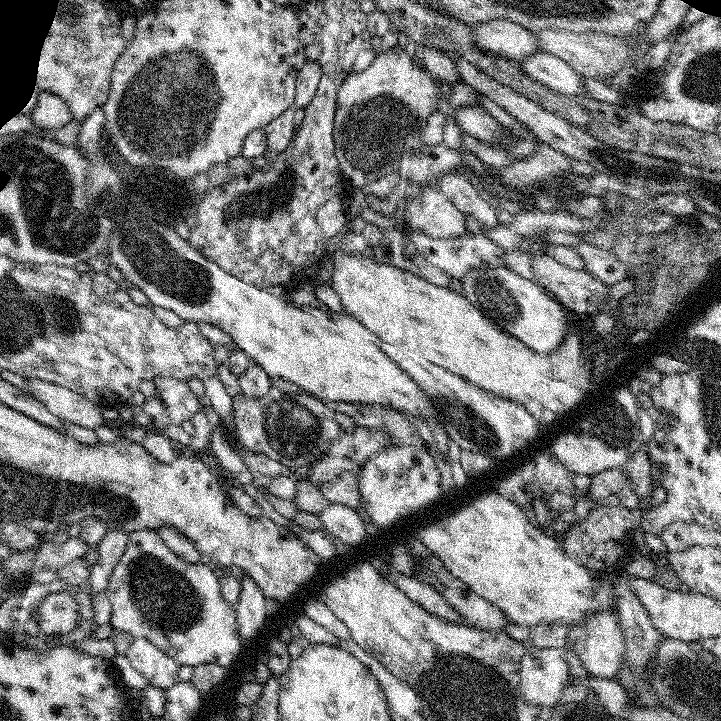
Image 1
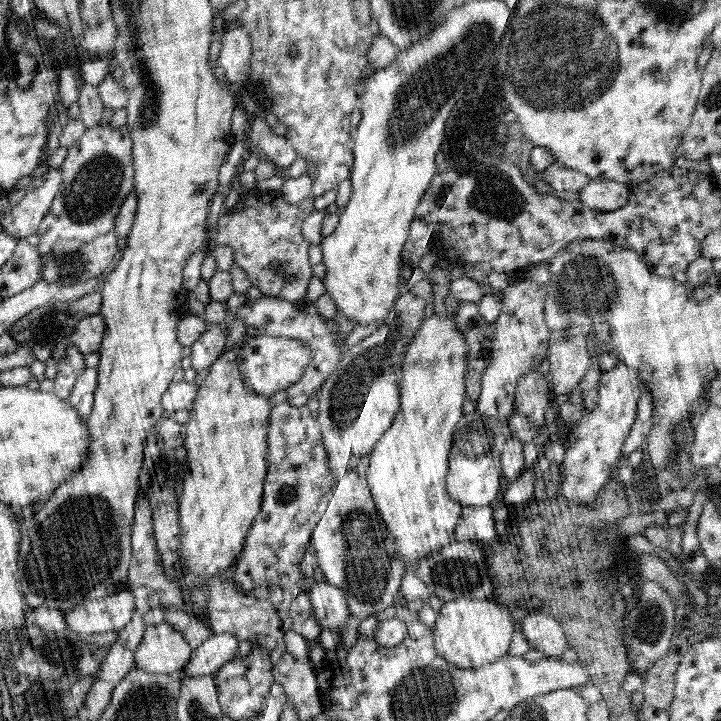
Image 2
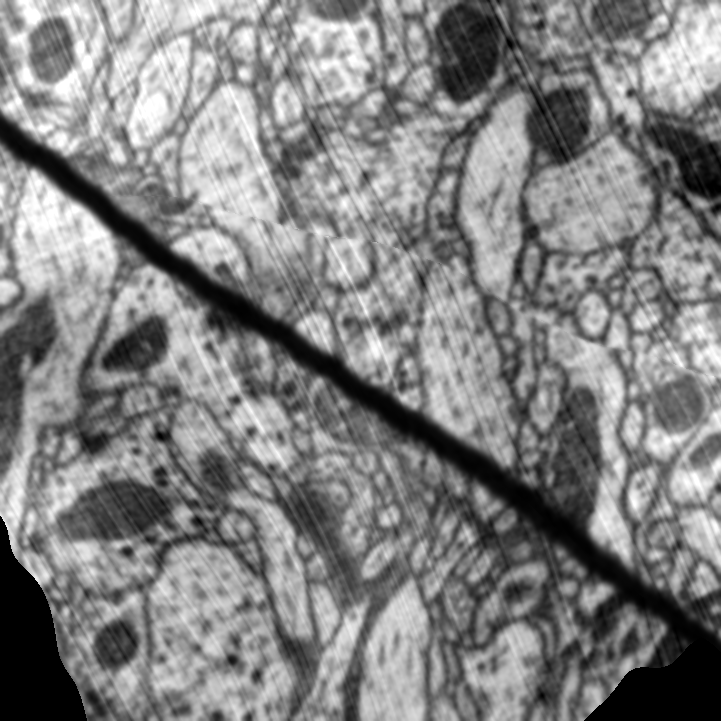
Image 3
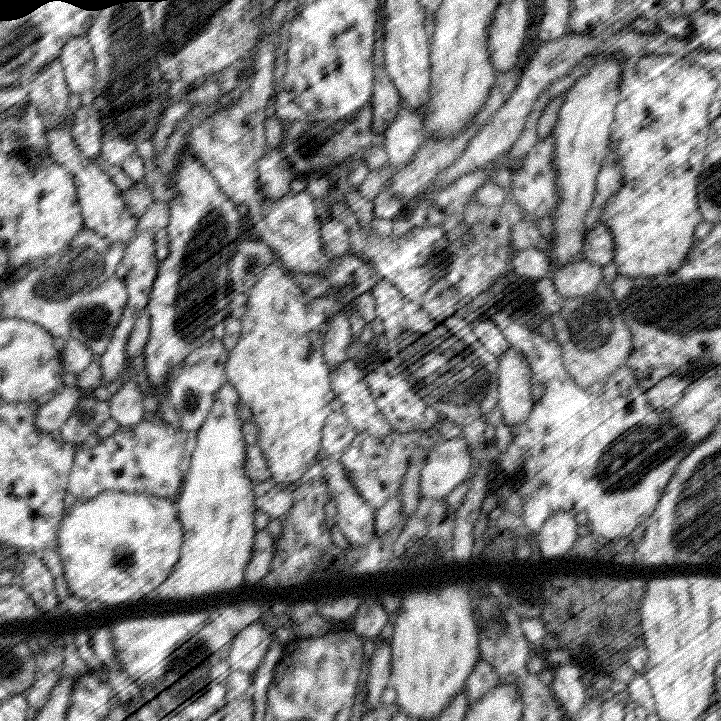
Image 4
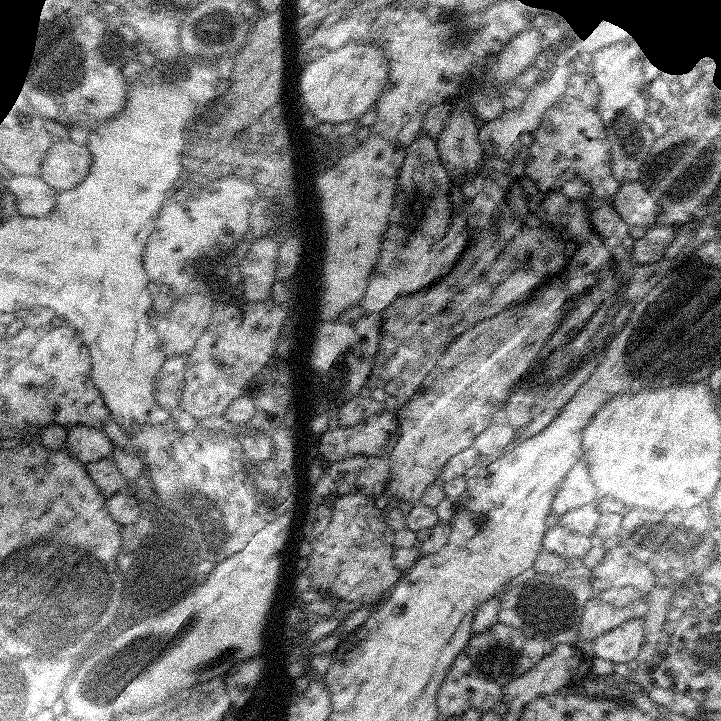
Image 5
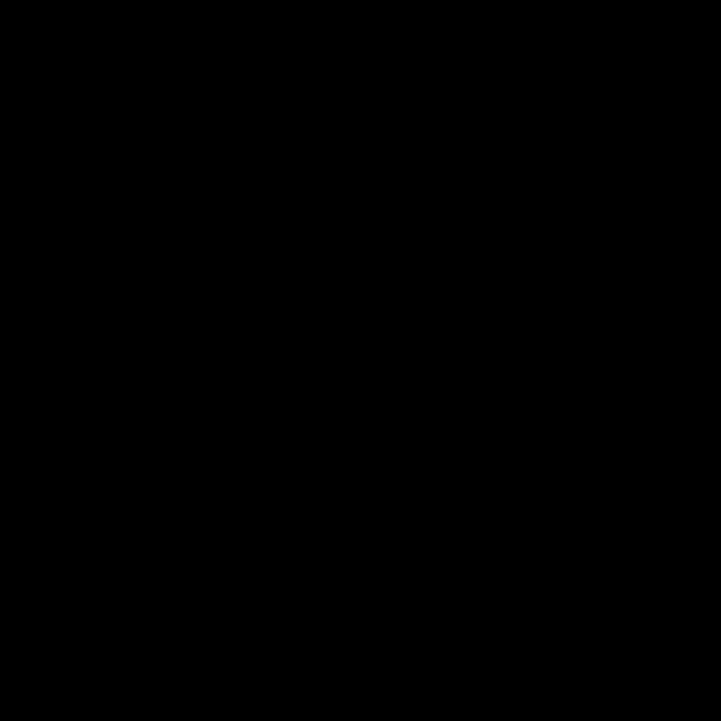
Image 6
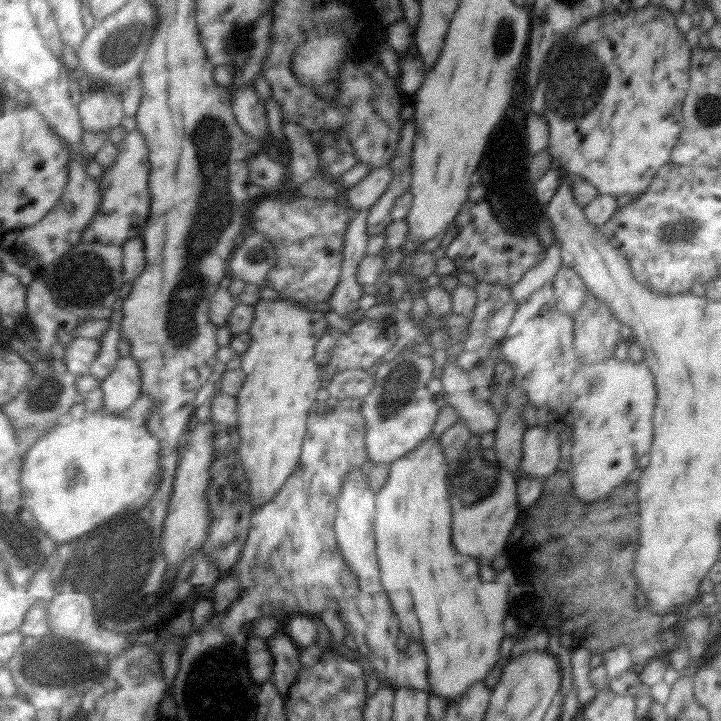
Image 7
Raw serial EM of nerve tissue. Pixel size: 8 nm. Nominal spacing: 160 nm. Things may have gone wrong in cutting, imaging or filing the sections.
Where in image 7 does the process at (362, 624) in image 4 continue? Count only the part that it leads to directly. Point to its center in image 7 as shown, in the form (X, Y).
(379, 712)

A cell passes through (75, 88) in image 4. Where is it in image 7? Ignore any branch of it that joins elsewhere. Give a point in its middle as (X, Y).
(68, 14)

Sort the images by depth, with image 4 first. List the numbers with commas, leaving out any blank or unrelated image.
4, 3, 7, 5, 2, 1

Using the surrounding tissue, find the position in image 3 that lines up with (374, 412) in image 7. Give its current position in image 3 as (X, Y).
(348, 344)

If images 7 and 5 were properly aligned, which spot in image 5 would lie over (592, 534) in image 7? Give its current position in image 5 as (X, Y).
(251, 161)

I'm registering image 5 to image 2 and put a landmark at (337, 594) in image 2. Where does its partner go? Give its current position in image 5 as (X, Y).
(455, 184)

